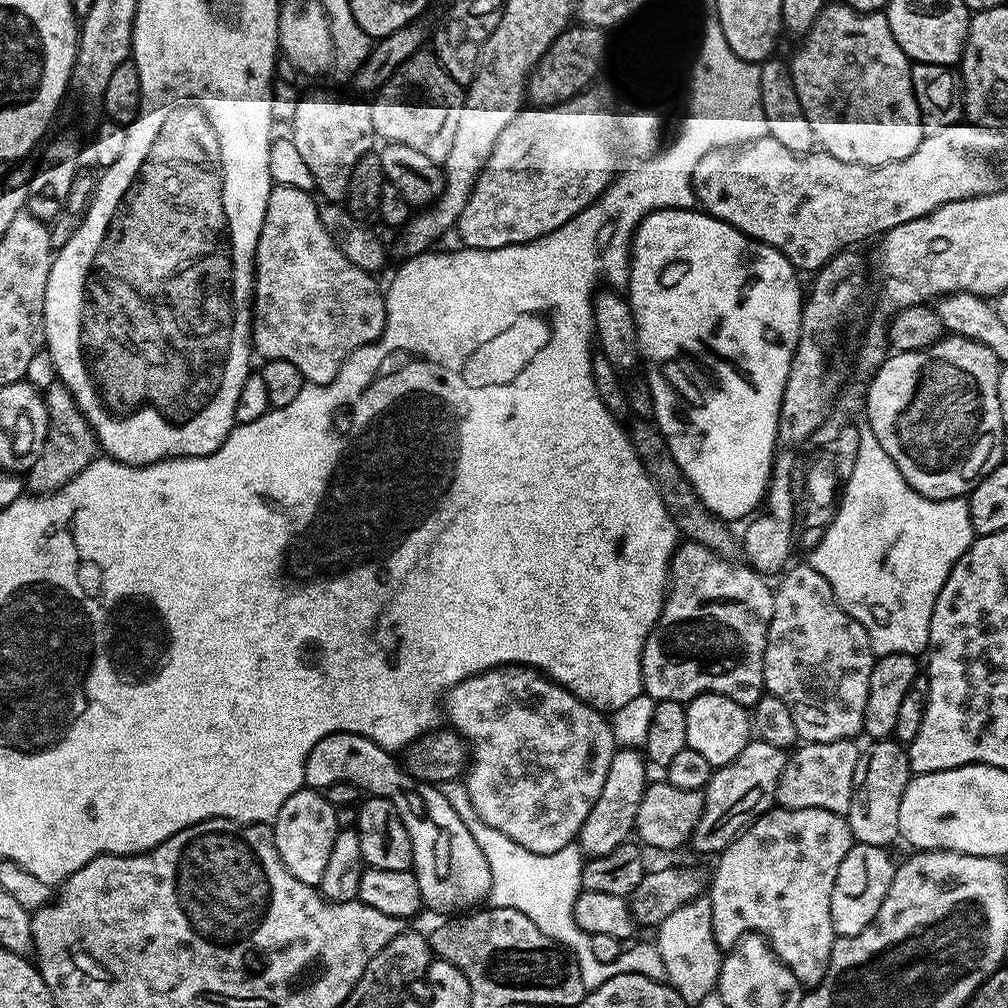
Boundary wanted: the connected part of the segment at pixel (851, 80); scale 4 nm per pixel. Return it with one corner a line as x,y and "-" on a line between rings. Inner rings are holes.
842,2
825,3
814,26
799,41
800,49
790,59
794,89
802,112
810,122
817,145
834,158
867,168
877,168
902,158
910,158
926,135
914,98
912,64
898,46
883,11
856,12

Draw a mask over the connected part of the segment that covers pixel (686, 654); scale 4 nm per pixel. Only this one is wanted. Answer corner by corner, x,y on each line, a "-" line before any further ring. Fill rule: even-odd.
684,542
677,547
670,565
670,587
656,625
642,650
643,691
649,698
687,702
703,692
717,692
751,710
765,695
764,655
766,634
774,614
774,588
751,566
724,560
701,544

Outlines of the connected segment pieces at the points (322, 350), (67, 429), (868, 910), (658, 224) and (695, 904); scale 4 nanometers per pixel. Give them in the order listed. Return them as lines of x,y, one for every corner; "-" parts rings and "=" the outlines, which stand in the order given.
273,184
270,190
270,198
266,202
266,214
262,218
262,230
258,238
256,247
256,258
254,261
254,315
252,318
252,330
250,333
250,344
260,358
264,360
281,360
282,362
294,362
298,370
302,370
305,381
310,384
328,384
340,373
340,368
348,360
348,356
356,348
361,348
367,344
374,344
380,335
384,332
386,326
386,306
384,305
385,293
382,291
380,284
373,273
360,269
350,262
345,254
339,250
334,239
330,238
322,219
319,217
320,209
317,202
312,201
314,198
312,192
298,190
294,186
282,186
=
59,382
43,389
48,419
51,421
48,437
42,446
42,454
38,454
38,462
29,468
26,473
26,488
32,494
47,494
56,492
62,486
66,486
86,466
90,466
98,456
96,435
90,426
90,422
82,414
74,394
=
853,843
846,858
842,858
838,878
834,878
834,891
830,894
830,922
837,936
862,934
862,930
874,922
874,914
878,914
882,902
886,902
890,894
890,882
894,882
897,870
888,854
888,848
=
660,208
657,212
651,212
649,216
644,218
641,224
635,230
630,245
630,267
628,269
628,283
626,285
626,299
632,305
632,313
636,319
636,333
638,334
638,342
640,343
640,355
642,357
643,371
648,371
646,375
646,383
652,392
652,411
654,413
654,423
659,428
660,433
666,438
666,442
670,446
670,454
674,454
674,462
678,462
678,466
682,470
682,474
686,474
686,478
690,482
690,486
694,486
694,490
698,494
698,498
702,498
702,502
714,515
720,516
725,522
733,522
732,520
743,521
745,518
751,517
757,511
756,507
763,505
766,500
768,491
768,479
772,476
772,459
776,457
776,435
778,434
778,416
780,407
782,406
782,396
786,390
786,378
790,374
790,362
794,358
794,350
798,346
798,338
800,337
800,323
802,322
802,310
804,309
805,293
800,292
800,280
798,269
785,258
777,248
772,248
768,244
763,244
760,240
752,240
746,234
739,232
734,226
730,226
726,222
722,222
718,218
708,215
703,210
693,210
691,208
=
707,895
692,900
686,906
674,910
670,918
666,918
659,924
658,933
654,938
654,945
662,954
662,966
667,983
671,984
674,991
684,1000
685,1005
700,1004
708,995
713,995
716,983
720,977
720,961
722,949
716,945
714,938
714,926
710,914
710,902

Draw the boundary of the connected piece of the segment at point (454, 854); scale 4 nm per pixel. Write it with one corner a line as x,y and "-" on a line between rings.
334,732
316,742
313,750
310,750
310,754
302,762
304,782
313,790
325,790
336,782
350,782
369,795
382,796
391,801
410,836
412,870
416,873
423,905
436,912
448,912
444,914
470,910
481,905
492,888
492,875
478,842
474,841
474,836
470,834
466,824
450,806
447,795
437,785
413,779
392,756
391,751
378,746
365,736
354,735
353,732

